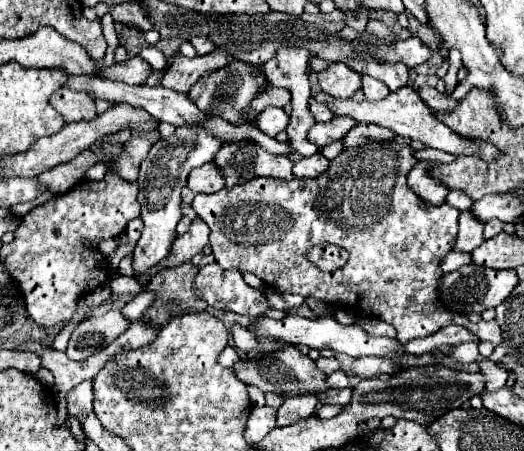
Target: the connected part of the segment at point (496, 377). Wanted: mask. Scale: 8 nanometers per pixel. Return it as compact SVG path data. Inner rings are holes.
M482 360L480 368L482 375L486 378L486 389L489 392L505 386L508 373L504 369L499 368L496 363L490 360Z

